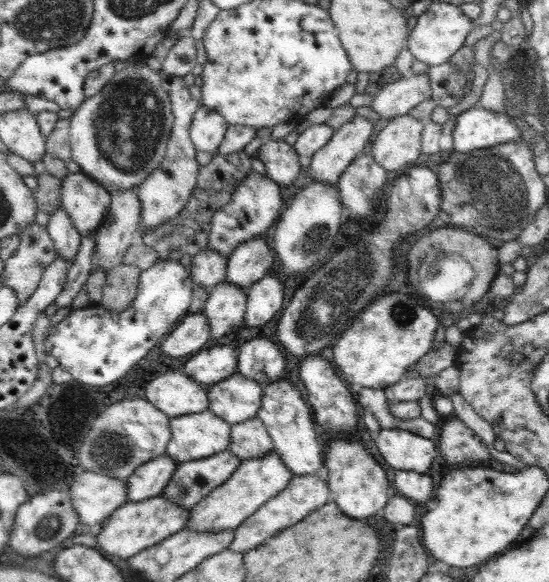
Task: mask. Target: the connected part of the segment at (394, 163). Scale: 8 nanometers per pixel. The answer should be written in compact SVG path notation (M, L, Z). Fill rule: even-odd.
M407 114L387 121L373 140L371 156L386 171L401 170L422 157L424 123Z

